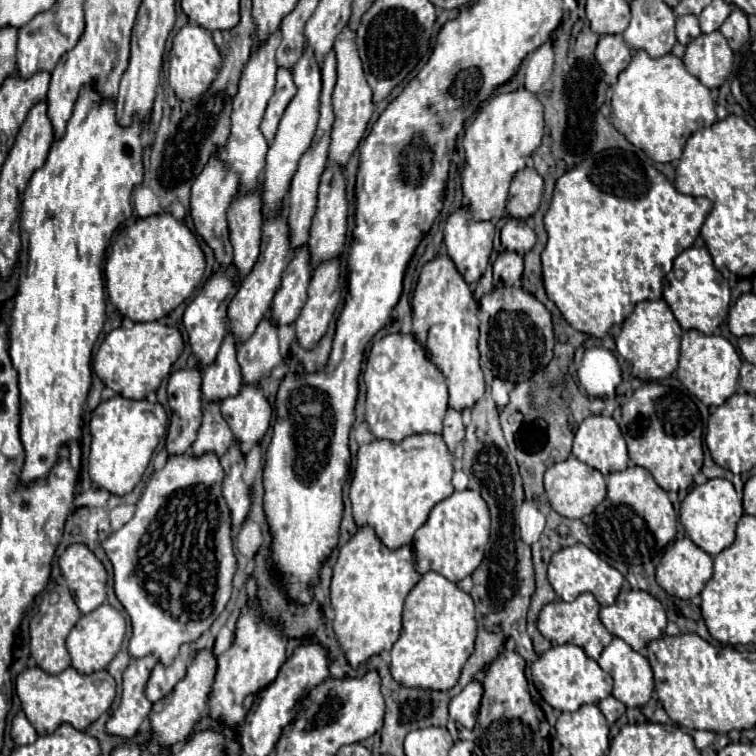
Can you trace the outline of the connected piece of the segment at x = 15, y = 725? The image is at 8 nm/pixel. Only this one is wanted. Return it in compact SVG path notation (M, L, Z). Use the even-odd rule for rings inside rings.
M20 711L14 721L12 721L12 731L10 731L12 739L16 745L28 745L28 743L34 743L36 741L36 729L30 725L30 721L26 719L26 715Z

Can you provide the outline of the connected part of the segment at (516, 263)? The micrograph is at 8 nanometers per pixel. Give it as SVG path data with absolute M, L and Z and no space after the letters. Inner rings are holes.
M500 253L498 259L494 261L494 281L496 283L514 283L514 281L520 281L522 277L522 269L524 269L524 263L522 263L522 257L518 253Z

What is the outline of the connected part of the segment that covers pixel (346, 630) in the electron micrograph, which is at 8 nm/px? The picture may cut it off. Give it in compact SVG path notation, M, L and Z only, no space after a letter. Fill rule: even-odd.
M368 525L360 527L350 537L350 541L340 547L330 587L334 607L334 633L352 667L358 667L384 649L392 649L402 629L404 599L420 581L420 577L422 575L414 569L412 547L384 547L374 529Z

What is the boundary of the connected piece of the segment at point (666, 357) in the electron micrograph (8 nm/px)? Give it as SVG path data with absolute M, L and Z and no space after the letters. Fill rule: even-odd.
M664 299L642 301L636 305L632 315L624 321L622 333L616 339L616 347L618 353L630 363L634 377L644 381L656 381L656 379L670 377L676 371L680 337L682 337L682 327Z

